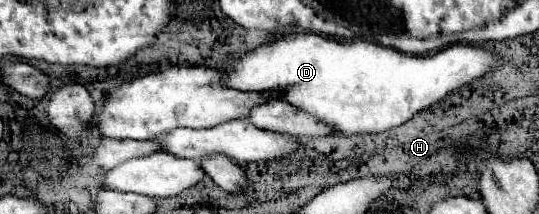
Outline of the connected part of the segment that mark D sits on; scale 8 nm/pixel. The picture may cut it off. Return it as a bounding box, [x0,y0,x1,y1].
[223,32,499,138]

